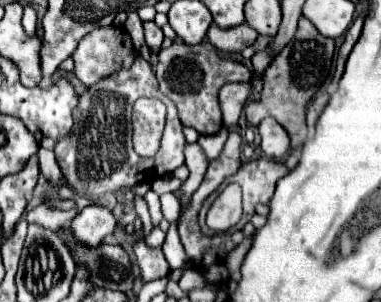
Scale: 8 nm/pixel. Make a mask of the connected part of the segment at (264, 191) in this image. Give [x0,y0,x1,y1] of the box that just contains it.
[215,156,289,228]

